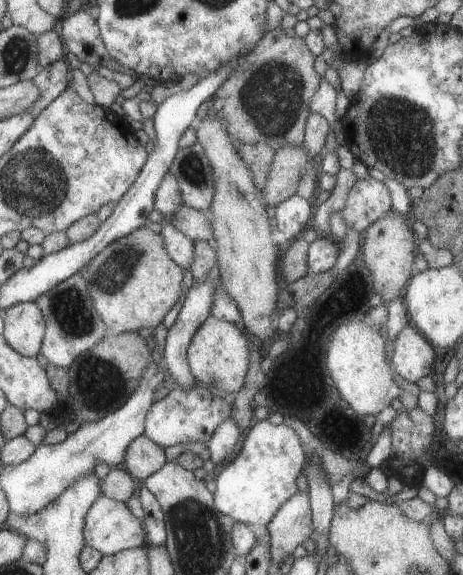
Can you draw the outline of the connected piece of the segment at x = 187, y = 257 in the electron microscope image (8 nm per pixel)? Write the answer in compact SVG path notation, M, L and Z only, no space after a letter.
M162 223L162 228L159 232L159 235L162 237L163 245L167 250L168 256L182 269L187 269L189 271L191 264L194 260L194 247L193 242L186 236L183 235L180 231L177 231L174 228L174 225L169 223Z

